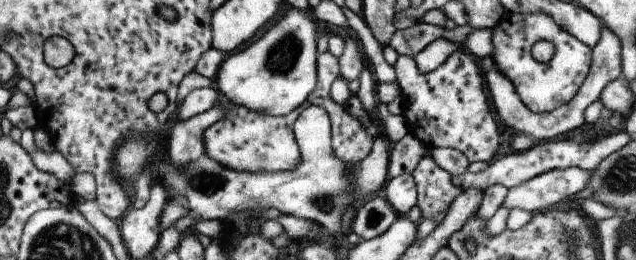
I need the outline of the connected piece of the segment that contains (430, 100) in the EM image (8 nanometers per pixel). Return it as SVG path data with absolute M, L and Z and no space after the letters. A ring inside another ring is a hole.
M458 49L438 69L420 73L414 57L402 55L396 65L396 81L402 85L402 117L406 133L424 143L430 151L434 147L458 149L470 163L490 161L498 147L498 129L492 107L486 99L482 65L468 51Z

